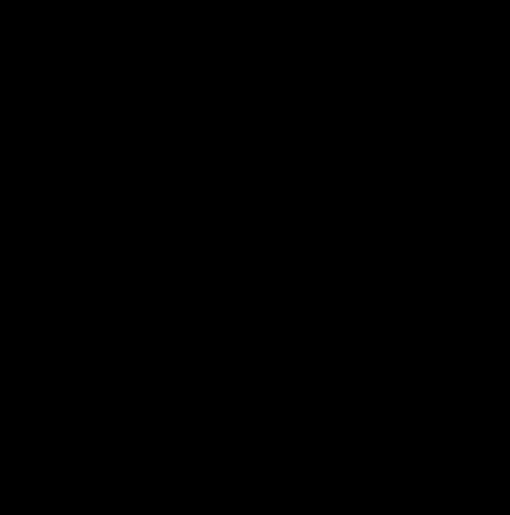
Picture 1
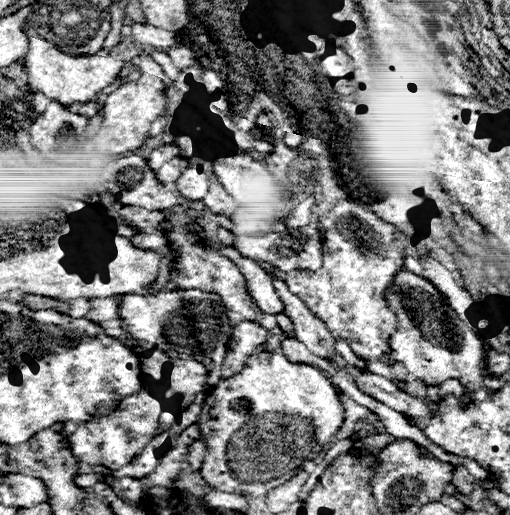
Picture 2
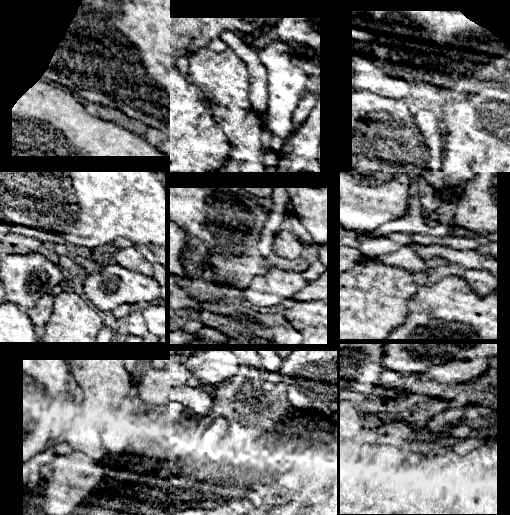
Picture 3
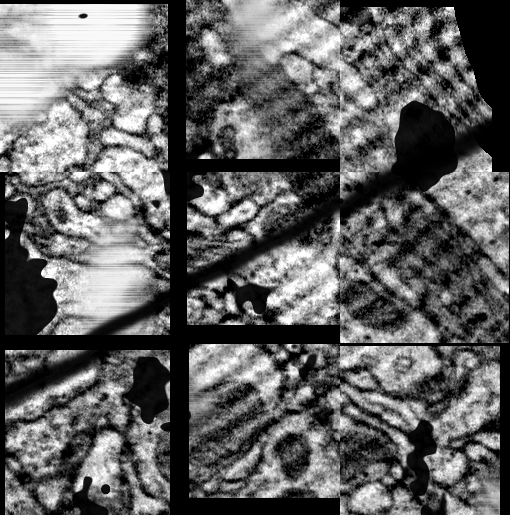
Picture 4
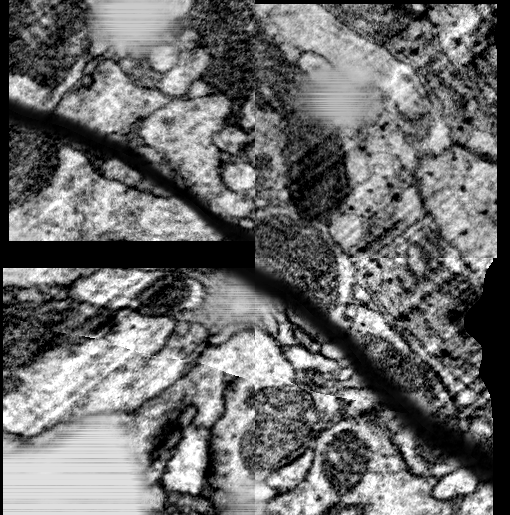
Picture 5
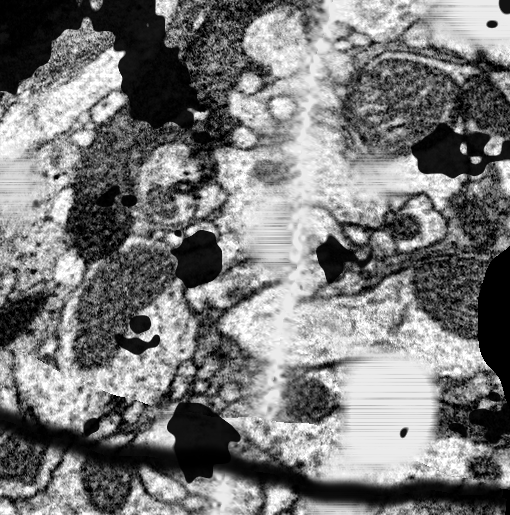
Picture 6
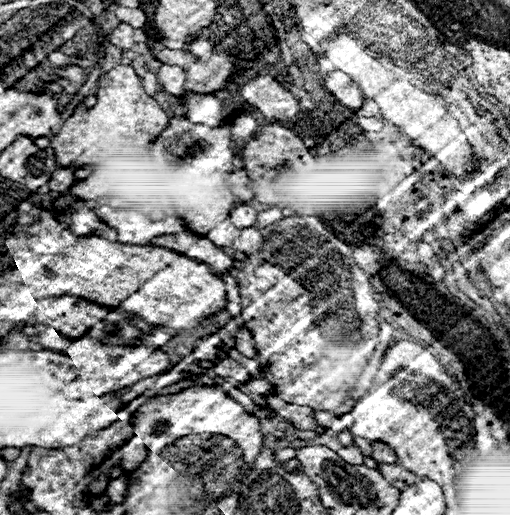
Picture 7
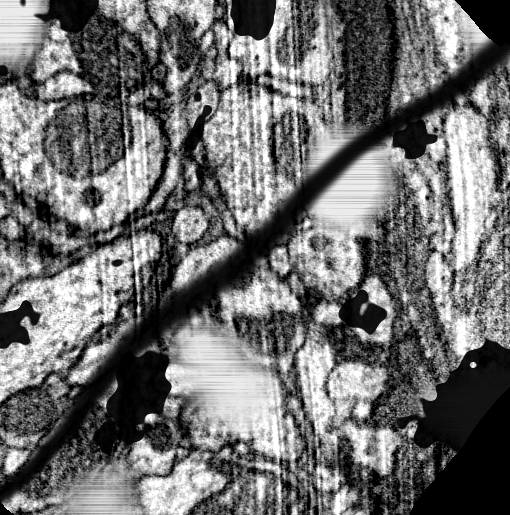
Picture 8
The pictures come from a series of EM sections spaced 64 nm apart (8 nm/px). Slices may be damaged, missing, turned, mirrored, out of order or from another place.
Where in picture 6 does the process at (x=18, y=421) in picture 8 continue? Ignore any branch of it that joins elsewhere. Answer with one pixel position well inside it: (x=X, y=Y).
(x=458, y=393)

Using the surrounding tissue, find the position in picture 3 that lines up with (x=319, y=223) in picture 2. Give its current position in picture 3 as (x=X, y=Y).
(x=290, y=367)

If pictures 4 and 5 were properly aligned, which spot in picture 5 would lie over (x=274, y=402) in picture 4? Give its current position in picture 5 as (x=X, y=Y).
(x=332, y=410)

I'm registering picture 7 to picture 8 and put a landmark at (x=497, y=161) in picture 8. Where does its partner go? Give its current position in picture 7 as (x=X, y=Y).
(x=471, y=124)

